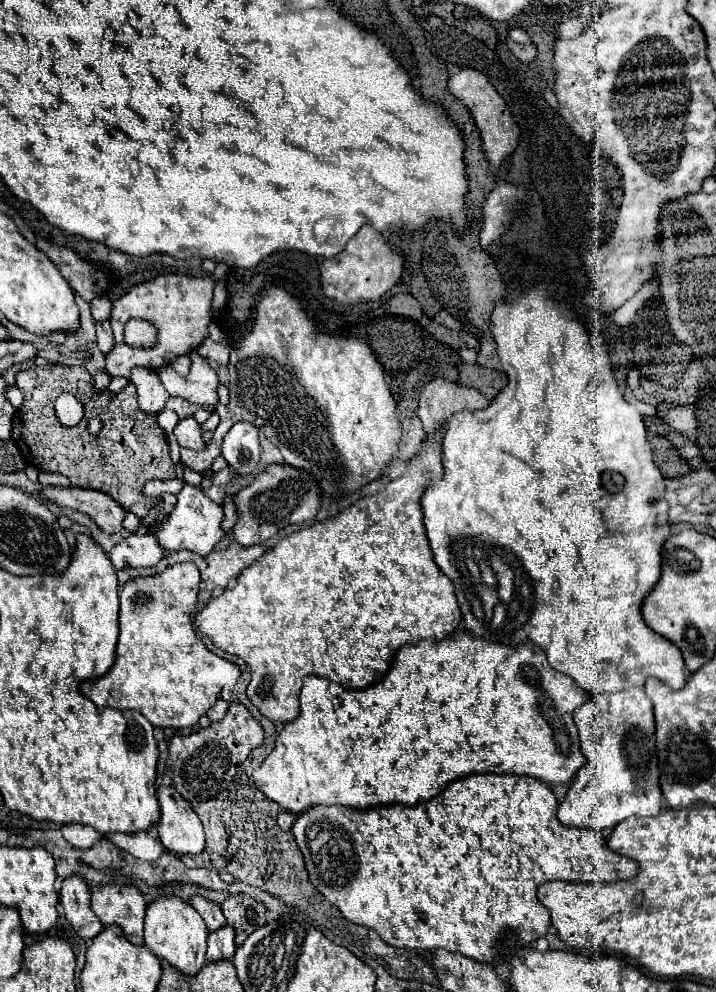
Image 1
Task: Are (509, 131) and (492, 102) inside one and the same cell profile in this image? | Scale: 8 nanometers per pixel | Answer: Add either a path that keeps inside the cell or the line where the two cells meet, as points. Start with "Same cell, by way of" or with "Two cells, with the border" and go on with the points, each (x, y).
Same cell, by way of (495, 122)

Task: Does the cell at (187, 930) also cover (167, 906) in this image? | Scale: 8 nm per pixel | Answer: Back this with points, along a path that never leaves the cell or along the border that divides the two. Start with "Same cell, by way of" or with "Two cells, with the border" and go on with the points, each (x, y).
Same cell, by way of (178, 918)

